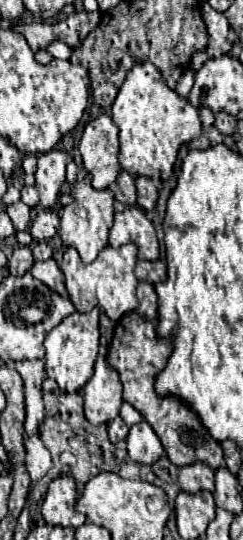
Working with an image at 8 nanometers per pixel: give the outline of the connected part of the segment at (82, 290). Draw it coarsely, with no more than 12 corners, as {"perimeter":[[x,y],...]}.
{"perimeter":[[74,247],[60,269],[78,313],[106,291],[106,315],[138,309],[138,247],[106,247],[84,265]]}

